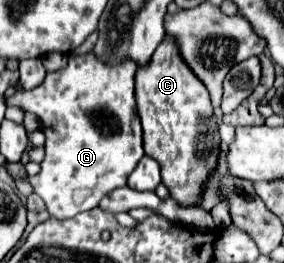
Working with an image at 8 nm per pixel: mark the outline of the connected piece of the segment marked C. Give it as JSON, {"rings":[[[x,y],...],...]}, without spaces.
{"rings":[[[164,36],[164,42],[152,54],[148,66],[136,72],[138,116],[144,128],[144,150],[160,164],[162,184],[180,206],[198,206],[208,176],[218,166],[220,134],[206,86],[188,70],[180,58],[176,42]]]}

